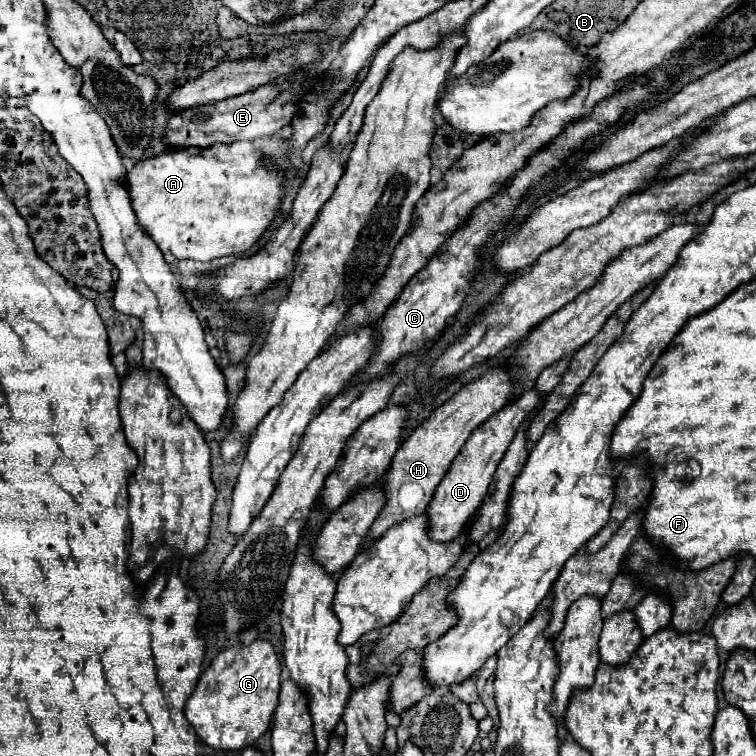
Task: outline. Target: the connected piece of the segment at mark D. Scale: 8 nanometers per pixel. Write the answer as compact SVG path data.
M530 389L524 395L520 395L520 399L516 399L514 403L506 405L504 409L494 413L490 419L486 419L470 435L468 443L464 443L460 453L454 457L448 473L444 475L440 485L436 487L436 493L434 493L434 497L432 497L432 501L430 501L428 509L426 509L428 537L432 541L450 543L450 541L460 537L466 523L474 515L476 507L482 503L484 495L488 493L488 487L490 487L490 483L494 479L494 471L496 471L498 463L502 461L508 445L512 443L518 425L524 421L528 411L532 411L532 407L536 407L536 403L538 403L538 395L536 395L534 389Z

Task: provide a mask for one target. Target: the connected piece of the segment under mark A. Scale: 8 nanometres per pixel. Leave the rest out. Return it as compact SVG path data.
M240 141L232 145L216 143L208 149L194 147L184 151L166 151L162 155L138 161L130 171L126 171L124 177L138 225L162 253L172 253L176 259L210 261L224 255L244 253L272 223L286 187L286 179L280 171L268 171L258 165L256 159L258 151L252 143Z

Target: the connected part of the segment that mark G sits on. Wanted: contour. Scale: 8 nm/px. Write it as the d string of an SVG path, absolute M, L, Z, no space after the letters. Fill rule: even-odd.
M258 639L248 647L224 649L200 675L194 693L186 701L184 715L196 729L198 737L212 749L240 751L252 747L270 727L278 703L280 673L282 665L268 641Z

